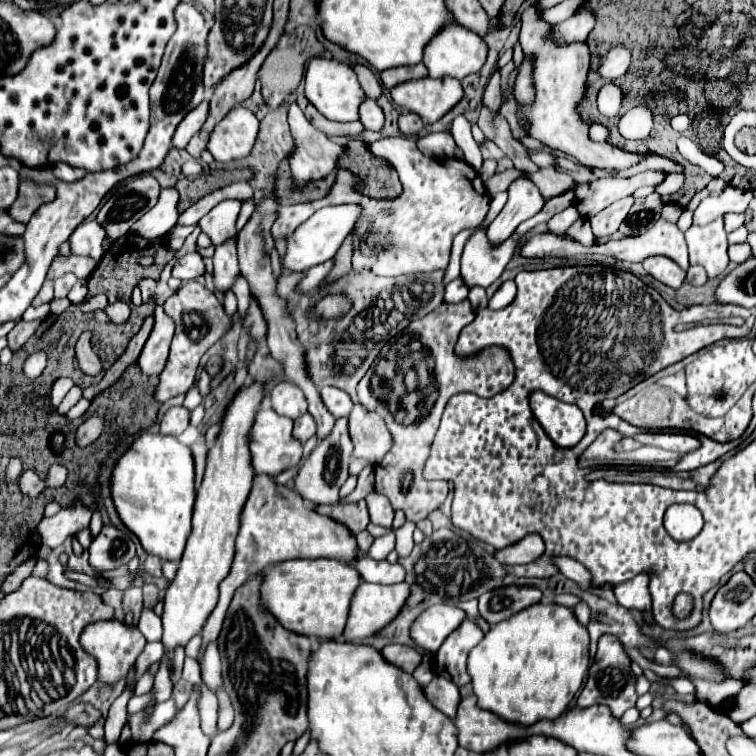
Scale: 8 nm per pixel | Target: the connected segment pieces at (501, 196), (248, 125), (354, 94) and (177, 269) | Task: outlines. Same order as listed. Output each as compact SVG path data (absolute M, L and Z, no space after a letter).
M506 191L494 195L490 201L490 208L488 214L486 215L486 218L483 220L480 226L484 226L484 228L487 228L490 223L494 220L494 218L496 218L496 216L500 213L500 211L506 204L507 199L508 193Z
M244 106L230 110L210 134L208 152L216 162L232 162L246 158L258 132L258 118Z
M312 58L310 64L308 64L308 68L306 68L304 80L306 80L306 98L328 120L334 120L334 122L360 120L358 108L366 100L366 94L360 88L358 78L356 78L354 70L348 64L336 62L336 60L326 60L326 58Z
M186 254L182 258L178 258L178 262L172 268L172 276L178 280L194 280L200 274L204 274L204 262L200 254Z

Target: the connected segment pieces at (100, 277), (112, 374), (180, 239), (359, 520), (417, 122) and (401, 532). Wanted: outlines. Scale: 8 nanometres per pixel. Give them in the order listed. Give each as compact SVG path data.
M130 232L130 234L122 236L118 242L112 242L112 246L108 248L108 252L104 254L104 258L100 260L100 264L94 270L96 272L94 294L104 292L108 296L110 304L114 304L116 300L124 300L124 302L130 304L130 294L132 294L134 286L140 282L140 278L144 278L144 276L156 276L158 278L158 274L162 270L162 264L156 264L156 262L152 266L140 266L138 258L144 256L144 254L146 256L154 256L156 254L156 246L154 246L154 242L144 240L138 234Z
M144 318L142 328L138 330L138 334L134 334L134 338L130 338L124 354L112 364L110 370L104 372L104 378L102 378L98 384L94 384L94 386L90 386L90 388L84 390L84 398L86 398L86 400L94 400L94 396L98 396L102 390L108 390L108 388L124 374L124 370L138 360L140 350L142 350L142 346L144 346L144 342L148 340L148 334L150 334L152 326L154 326L154 320L152 320L152 318Z
M175 225L172 230L167 234L167 244L171 251L178 251L182 246L185 239L192 233L195 225L190 226L180 226Z
M360 500L356 504L334 504L334 506L314 506L314 510L318 514L330 516L336 522L342 522L350 528L352 534L358 534L360 530L364 530L370 522L368 518L368 508L366 502Z
M414 112L400 114L398 124L400 124L400 132L402 132L404 136L416 136L416 134L418 134L418 132L424 128L422 118L420 118L418 114L414 114Z
M406 522L404 526L400 526L396 532L396 552L400 558L408 556L412 552L412 546L414 546L414 540L412 540L412 532L416 530L416 524L414 522Z

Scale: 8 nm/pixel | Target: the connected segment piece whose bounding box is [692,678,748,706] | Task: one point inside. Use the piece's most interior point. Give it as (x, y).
(710, 693)

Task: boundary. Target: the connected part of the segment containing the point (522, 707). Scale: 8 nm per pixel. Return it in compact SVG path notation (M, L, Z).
M536 602L534 606L520 610L512 618L494 624L478 646L468 656L468 674L472 676L474 694L478 706L498 714L508 722L530 726L538 720L556 720L572 702L582 686L582 680L590 666L590 636L588 630L576 620L574 610L560 604Z

